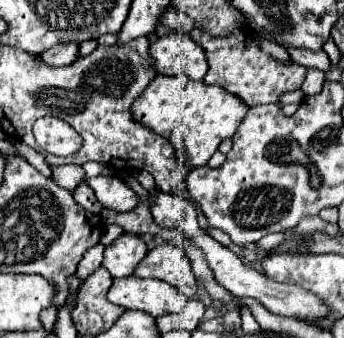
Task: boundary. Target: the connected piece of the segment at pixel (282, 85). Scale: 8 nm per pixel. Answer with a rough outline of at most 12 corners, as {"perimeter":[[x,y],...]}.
{"perimeter":[[246,26],[196,32],[204,82],[246,106],[300,90],[305,67],[262,52]]}

